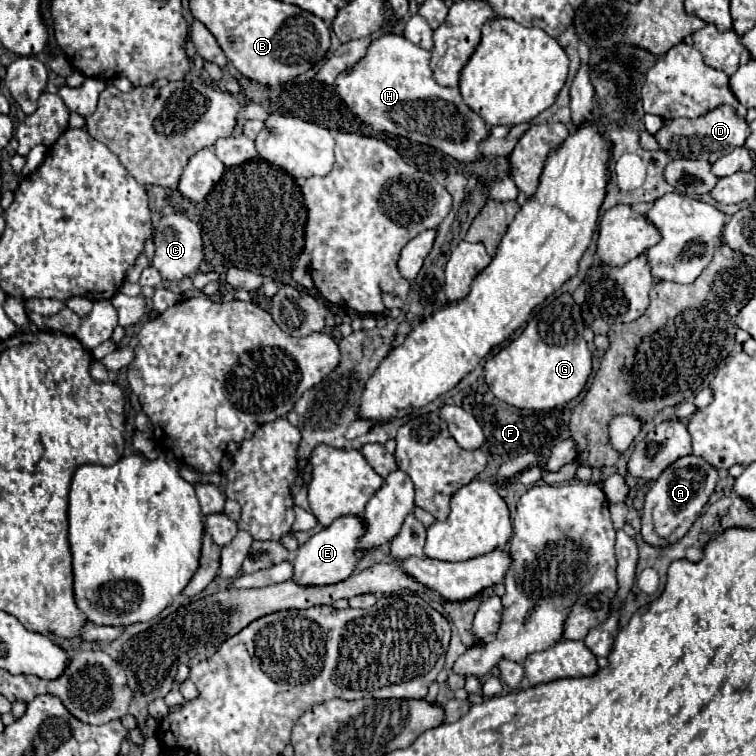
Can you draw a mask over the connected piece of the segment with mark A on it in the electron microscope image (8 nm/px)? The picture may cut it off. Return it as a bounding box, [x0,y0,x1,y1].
[641,455,717,547]

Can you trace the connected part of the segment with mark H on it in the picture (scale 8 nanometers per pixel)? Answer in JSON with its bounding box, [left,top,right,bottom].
[335,33,491,163]

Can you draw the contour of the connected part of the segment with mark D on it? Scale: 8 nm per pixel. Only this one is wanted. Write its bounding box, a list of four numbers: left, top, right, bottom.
[655,105,751,163]

